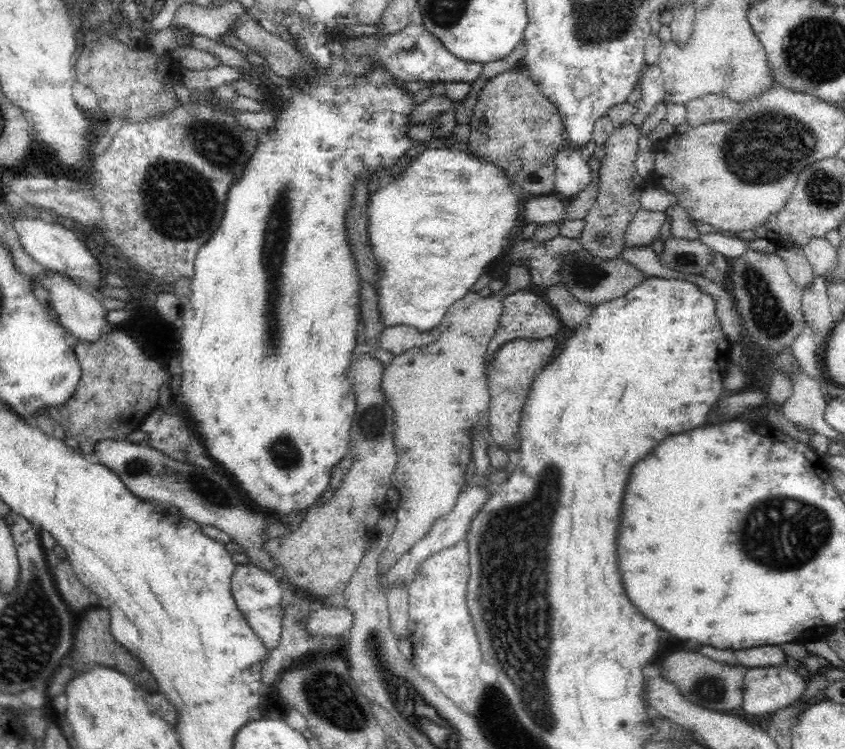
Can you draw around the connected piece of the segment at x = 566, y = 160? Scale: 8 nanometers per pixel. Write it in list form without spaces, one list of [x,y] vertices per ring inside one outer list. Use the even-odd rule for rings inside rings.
[[[564,148],[556,154],[555,192],[564,201],[572,200],[595,179],[588,159]]]

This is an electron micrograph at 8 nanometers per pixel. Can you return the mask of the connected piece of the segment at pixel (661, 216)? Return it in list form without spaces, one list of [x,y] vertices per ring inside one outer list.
[[[638,210],[630,221],[628,231],[624,235],[624,244],[627,247],[651,245],[666,222],[667,213]]]

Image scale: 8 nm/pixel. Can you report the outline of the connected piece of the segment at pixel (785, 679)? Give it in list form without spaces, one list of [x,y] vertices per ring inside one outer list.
[[[785,663],[745,672],[742,710],[753,719],[767,718],[806,692],[806,680]]]

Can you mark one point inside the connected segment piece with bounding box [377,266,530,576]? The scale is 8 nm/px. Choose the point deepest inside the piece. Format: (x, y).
(438, 393)

